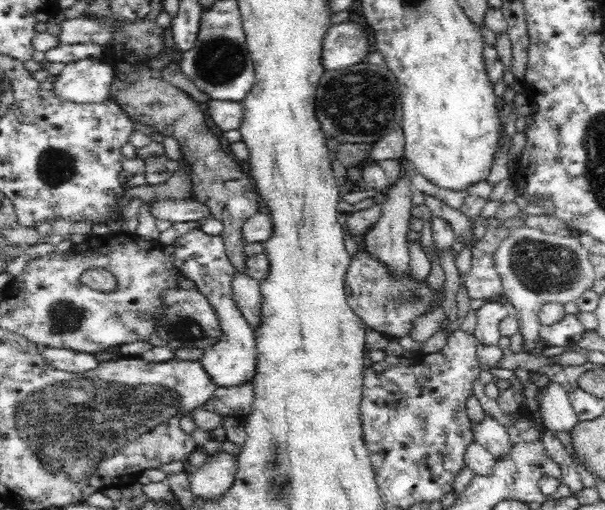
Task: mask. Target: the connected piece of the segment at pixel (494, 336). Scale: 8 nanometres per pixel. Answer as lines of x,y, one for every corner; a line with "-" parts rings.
503,300
488,301
476,310
477,326
474,330
476,340
487,346
497,345
502,337
499,332
501,320
513,313
510,306

